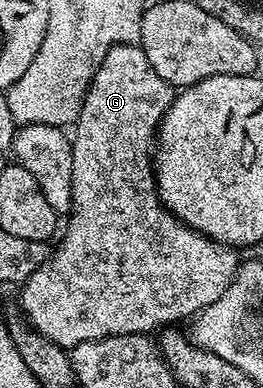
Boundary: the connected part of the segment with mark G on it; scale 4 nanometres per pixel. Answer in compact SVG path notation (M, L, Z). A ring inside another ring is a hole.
M124 43L122 45L112 45L111 50L105 55L105 59L100 63L99 70L87 88L87 95L83 100L83 106L79 112L79 118L73 123L73 136L71 137L71 154L73 155L73 199L71 200L71 211L66 218L67 234L63 238L60 236L59 250L52 252L46 262L35 269L33 275L22 282L23 289L23 309L27 312L27 317L31 320L31 325L47 341L52 341L55 345L60 345L60 350L70 351L79 343L89 343L97 339L106 337L116 337L126 333L150 334L150 329L154 331L162 330L164 327L174 326L176 323L186 322L196 315L208 309L210 305L217 305L228 296L227 288L231 285L235 273L240 272L241 260L234 248L229 245L222 245L220 241L212 241L210 237L203 233L198 233L196 229L191 229L183 221L177 220L173 214L163 206L159 199L159 191L155 184L155 170L153 168L153 154L157 148L157 134L159 124L167 114L167 109L173 100L173 87L149 63L145 51L138 44Z

